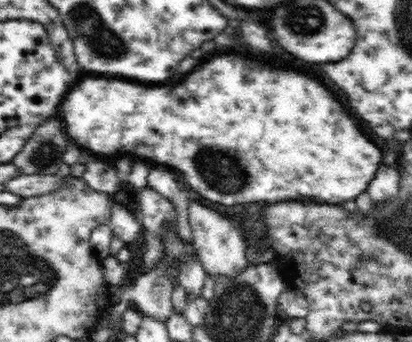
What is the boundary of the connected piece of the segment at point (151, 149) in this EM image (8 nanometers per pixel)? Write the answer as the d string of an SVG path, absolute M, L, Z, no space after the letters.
M220 53L202 63L198 69L188 73L180 83L176 85L164 85L164 87L142 87L126 81L116 81L116 79L86 79L78 83L74 90L65 98L60 105L57 115L62 120L64 130L71 141L76 141L78 147L86 147L88 151L100 155L100 157L114 157L122 153L130 153L142 159L148 159L150 163L166 165L172 169L178 169L184 175L184 181L190 185L191 194L202 199L206 203L220 205L252 205L252 201L258 205L258 201L290 201L290 197L302 197L302 193L310 193L312 201L328 202L328 204L340 204L348 200L354 200L360 193L367 191L368 182L374 177L376 170L381 164L380 149L368 141L366 135L356 127L356 121L348 117L344 107L332 97L332 93L316 79L310 75L296 71L290 65L278 65L272 61L260 61L254 57L244 57L236 53Z

